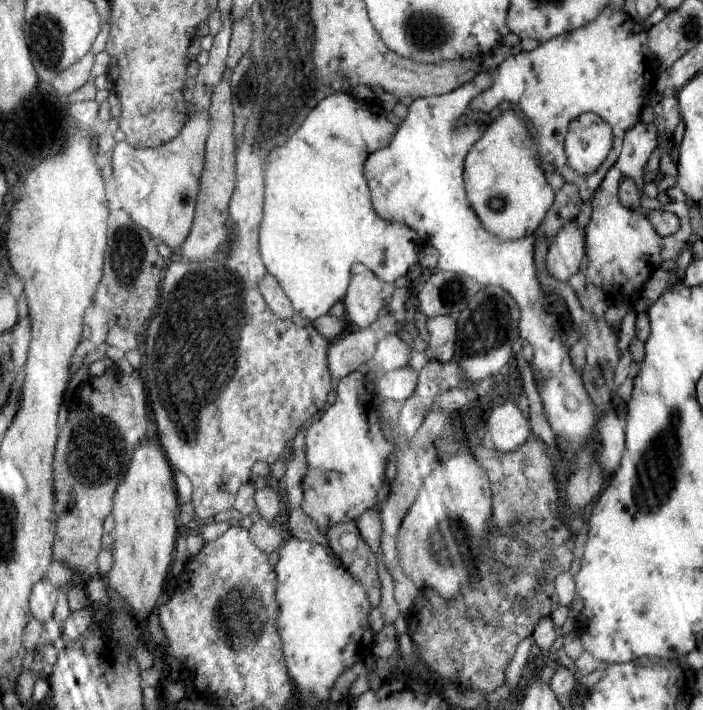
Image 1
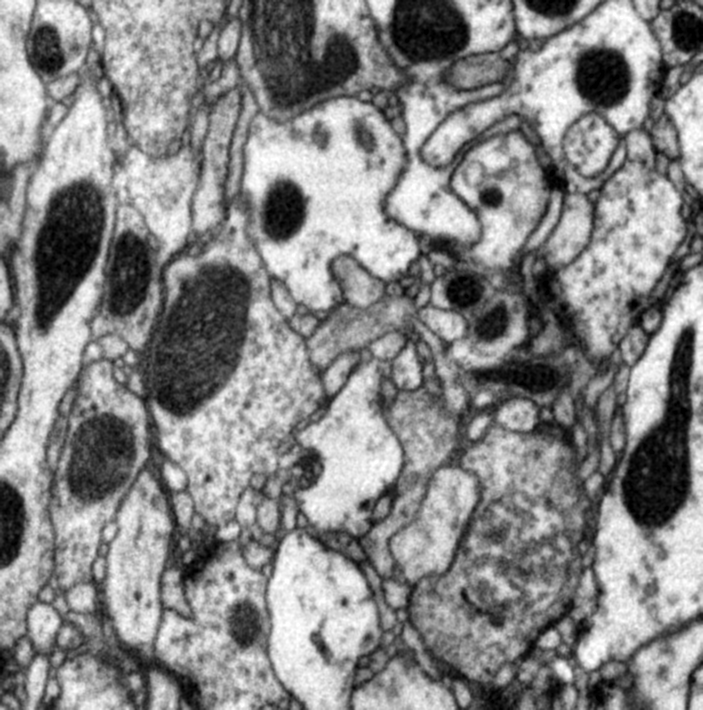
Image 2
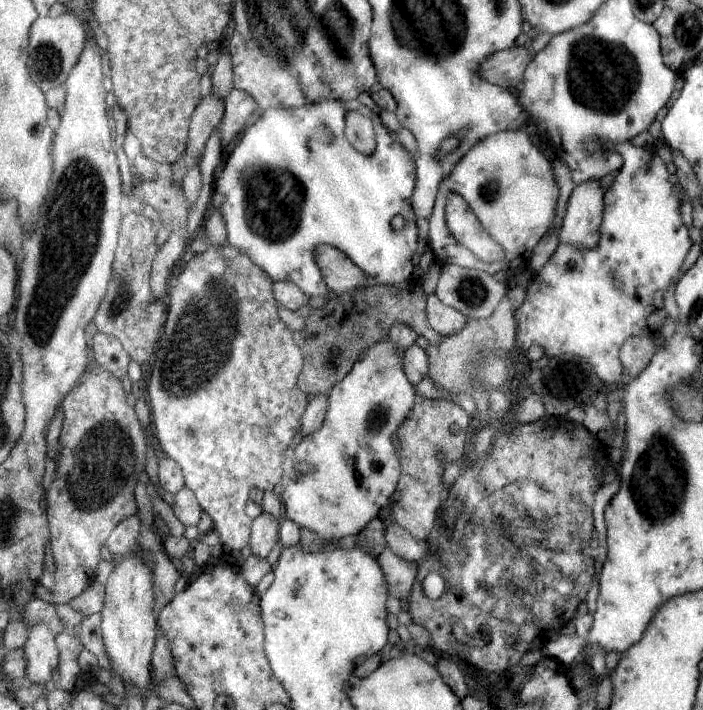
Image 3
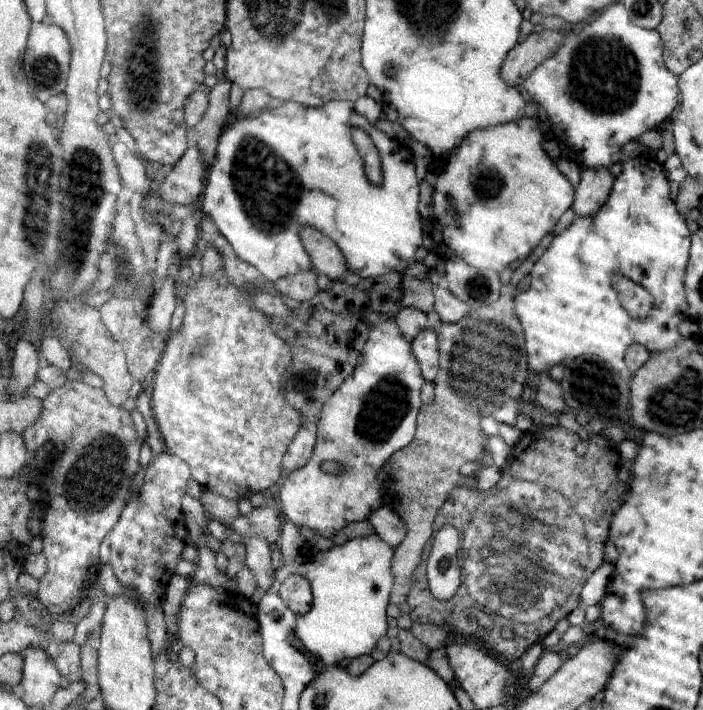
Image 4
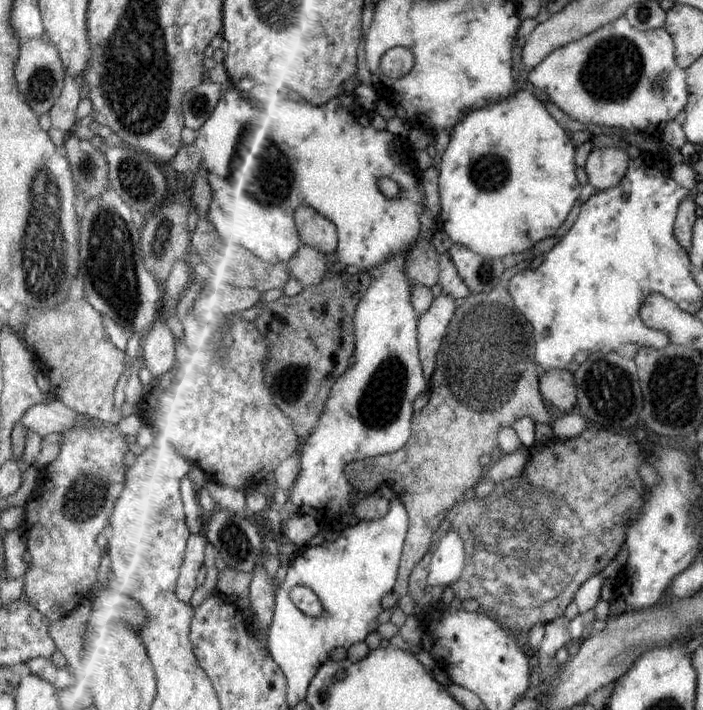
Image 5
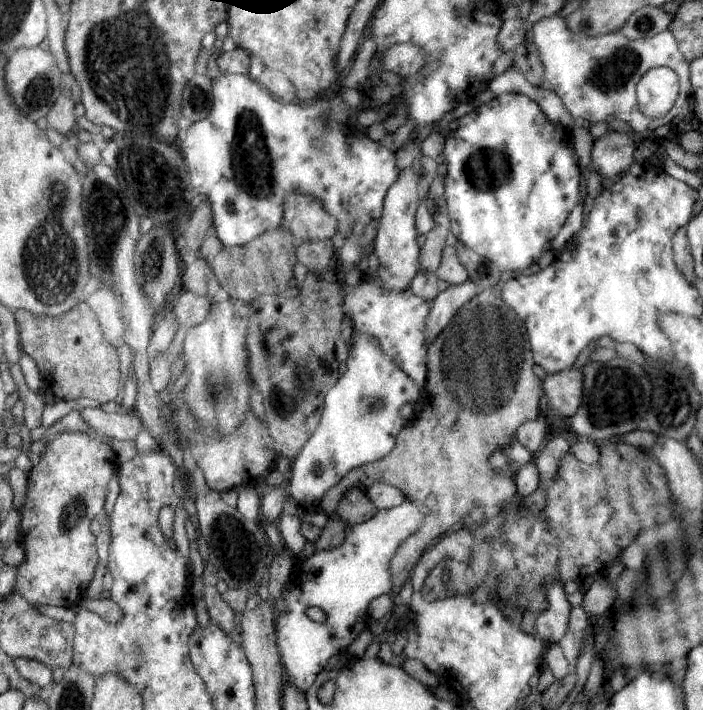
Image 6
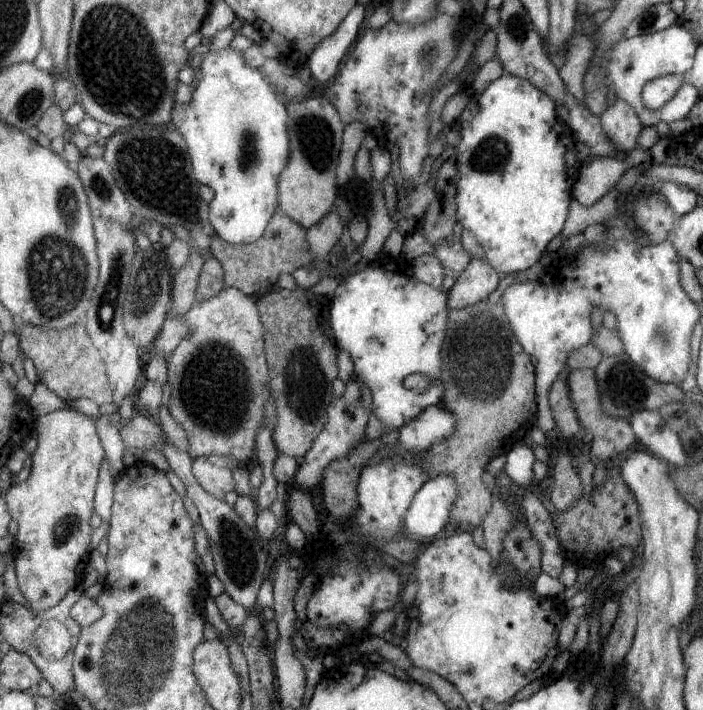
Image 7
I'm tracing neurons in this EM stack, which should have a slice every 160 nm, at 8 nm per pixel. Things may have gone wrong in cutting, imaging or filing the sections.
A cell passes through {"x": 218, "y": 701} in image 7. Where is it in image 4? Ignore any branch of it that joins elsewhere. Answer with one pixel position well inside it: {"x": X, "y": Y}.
{"x": 222, "y": 630}

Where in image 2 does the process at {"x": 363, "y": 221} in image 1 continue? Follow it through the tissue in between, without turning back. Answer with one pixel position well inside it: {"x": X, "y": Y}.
{"x": 307, "y": 202}

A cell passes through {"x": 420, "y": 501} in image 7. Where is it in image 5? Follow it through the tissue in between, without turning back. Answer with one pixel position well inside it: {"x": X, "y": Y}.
{"x": 350, "y": 576}

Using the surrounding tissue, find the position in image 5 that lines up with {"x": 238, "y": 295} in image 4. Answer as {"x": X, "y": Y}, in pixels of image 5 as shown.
{"x": 239, "y": 290}

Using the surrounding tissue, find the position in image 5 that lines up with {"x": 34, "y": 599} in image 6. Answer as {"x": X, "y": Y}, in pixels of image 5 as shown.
{"x": 32, "y": 604}

